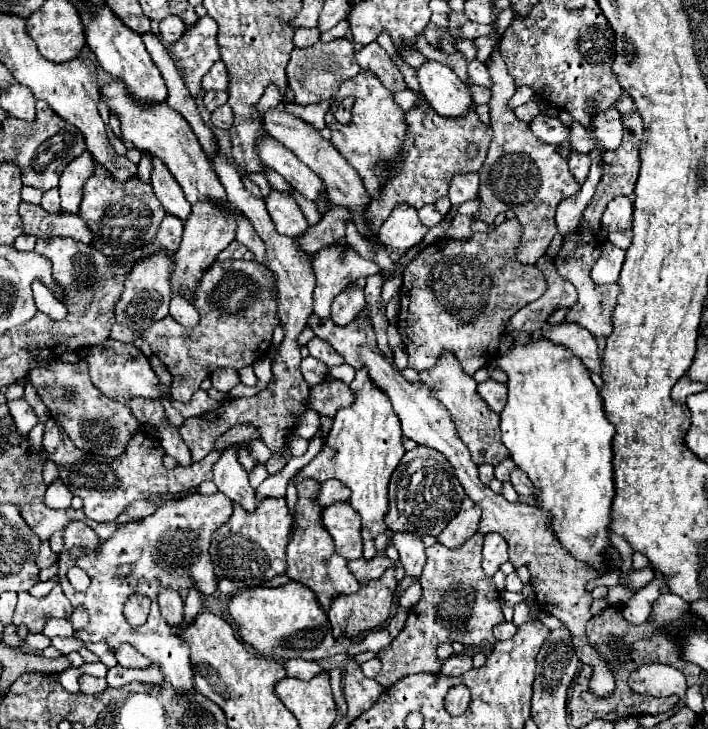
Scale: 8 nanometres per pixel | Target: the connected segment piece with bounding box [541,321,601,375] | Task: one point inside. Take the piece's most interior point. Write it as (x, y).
(582, 343)

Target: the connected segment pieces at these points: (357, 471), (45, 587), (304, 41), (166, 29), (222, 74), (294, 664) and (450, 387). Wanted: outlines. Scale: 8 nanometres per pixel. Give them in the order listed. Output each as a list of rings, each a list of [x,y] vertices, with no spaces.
[[[367,367],[357,369],[357,375],[351,383],[351,391],[355,395],[353,405],[341,407],[335,413],[333,429],[327,437],[323,451],[303,467],[291,483],[303,483],[305,479],[313,479],[323,483],[327,479],[339,479],[351,489],[349,505],[361,515],[361,537],[363,537],[363,557],[371,559],[377,551],[373,547],[373,537],[387,531],[383,523],[383,515],[387,513],[387,483],[401,457],[405,455],[403,447],[403,431],[397,413],[393,411],[387,393],[379,389],[371,377],[367,375]]]
[[[56,575],[49,581],[38,582],[28,592],[36,598],[45,597],[50,593],[50,591],[56,584],[59,584],[59,581],[59,576]]]
[[[299,27],[299,29],[295,31],[293,43],[295,43],[295,47],[311,47],[313,43],[317,43],[317,41],[319,41],[319,37],[321,37],[321,33],[319,33],[319,29],[317,29],[317,27],[313,27],[313,29]]]
[[[165,17],[159,23],[159,33],[165,43],[175,43],[175,39],[183,35],[183,31],[185,31],[185,21],[179,17]]]
[[[221,61],[215,63],[215,67],[209,69],[209,73],[203,77],[203,89],[205,91],[227,91],[227,69]]]
[[[285,661],[283,663],[285,671],[289,677],[297,677],[297,679],[303,679],[303,681],[309,681],[313,679],[313,675],[321,669],[317,663],[309,663],[309,661]]]
[[[443,355],[443,359],[431,371],[423,371],[423,373],[419,373],[419,377],[425,385],[429,385],[435,399],[441,405],[445,405],[445,409],[449,411],[449,415],[455,423],[455,429],[457,429],[461,441],[467,445],[475,465],[483,465],[483,463],[497,465],[509,457],[509,451],[501,441],[501,429],[499,429],[501,419],[499,419],[499,415],[493,413],[487,407],[487,403],[483,403],[483,399],[479,399],[475,379],[471,375],[463,373],[459,363],[455,363],[453,355]]]

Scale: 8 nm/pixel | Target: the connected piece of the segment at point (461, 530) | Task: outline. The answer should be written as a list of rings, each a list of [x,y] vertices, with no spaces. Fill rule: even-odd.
[[[465,497],[463,505],[461,505],[461,511],[457,513],[457,517],[441,531],[439,543],[443,543],[445,547],[451,547],[451,549],[459,547],[473,533],[477,533],[479,517],[481,517],[481,509],[469,497]]]

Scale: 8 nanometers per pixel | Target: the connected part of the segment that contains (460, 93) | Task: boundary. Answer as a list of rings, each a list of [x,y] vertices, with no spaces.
[[[425,59],[425,63],[417,67],[417,79],[421,85],[421,93],[427,97],[427,103],[439,115],[463,115],[473,103],[469,87],[455,75],[455,71],[449,65]]]

